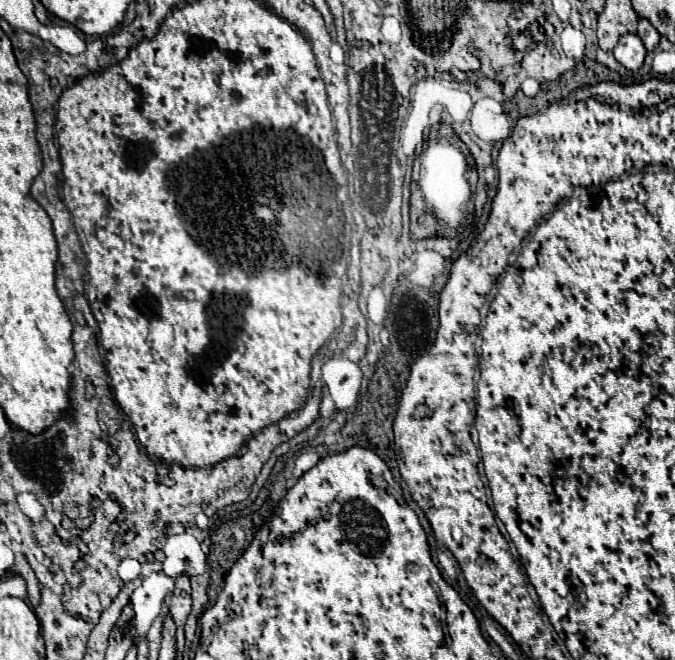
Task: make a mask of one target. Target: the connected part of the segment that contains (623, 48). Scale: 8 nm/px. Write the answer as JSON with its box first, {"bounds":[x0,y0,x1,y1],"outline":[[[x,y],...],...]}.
{"bounds":[614,34,646,72],"outline":[[[624,34],[624,38],[620,38],[618,46],[614,48],[614,58],[616,62],[620,62],[624,68],[636,72],[642,62],[644,62],[646,50],[644,44],[640,42],[638,34]]]}

